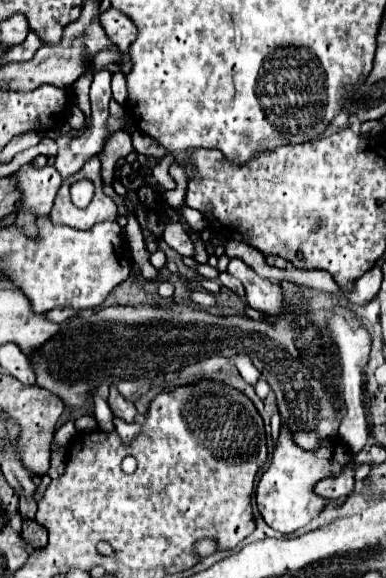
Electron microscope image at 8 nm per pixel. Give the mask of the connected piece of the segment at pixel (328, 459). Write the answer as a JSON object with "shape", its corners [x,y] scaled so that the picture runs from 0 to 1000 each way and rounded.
{"shape":[[[728,739],[702,804],[681,818],[681,825],[666,839],[666,849],[661,849],[666,881],[671,881],[676,894],[687,894],[687,905],[697,912],[707,912],[712,919],[738,922],[738,926],[764,922],[769,915],[790,912],[852,870],[852,863],[816,856],[816,849],[811,849],[816,836],[826,836],[832,829],[873,822],[909,798],[915,798],[915,784],[878,756],[842,760],[821,777],[790,780],[759,763],[754,746],[744,739]]]}

